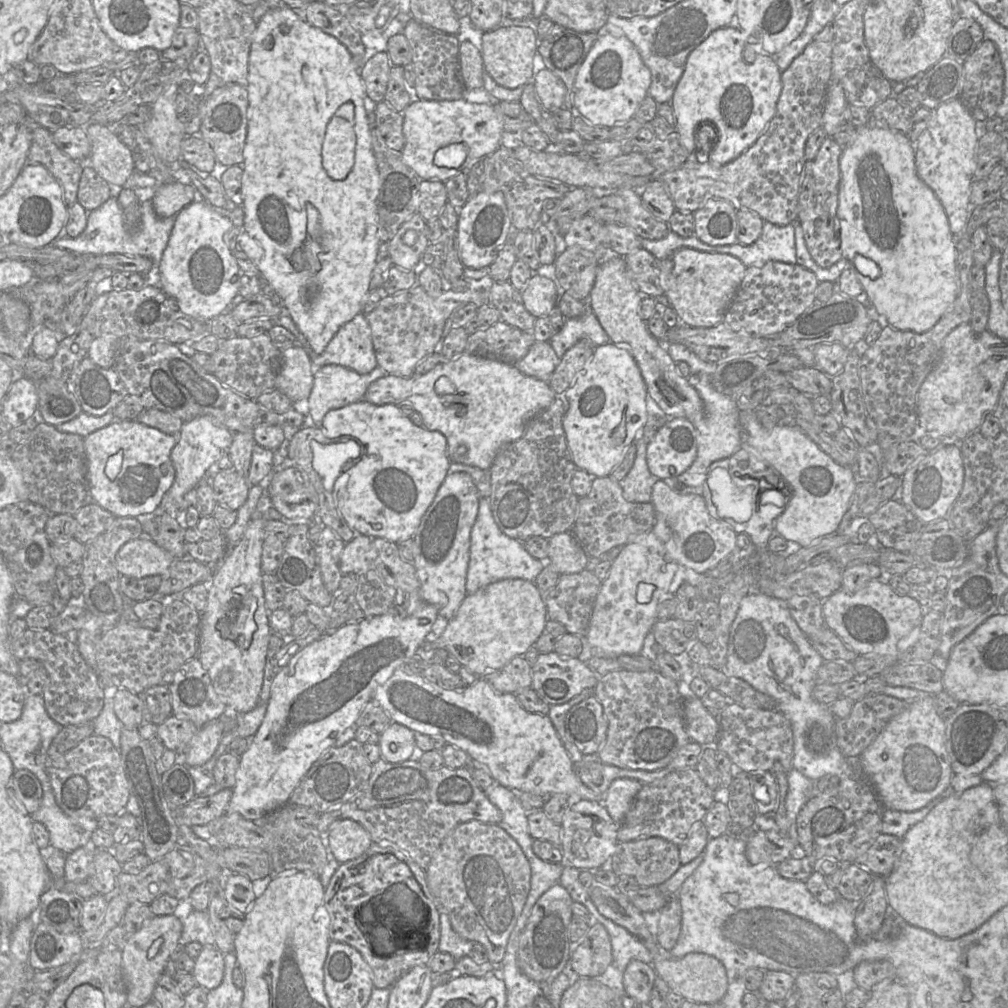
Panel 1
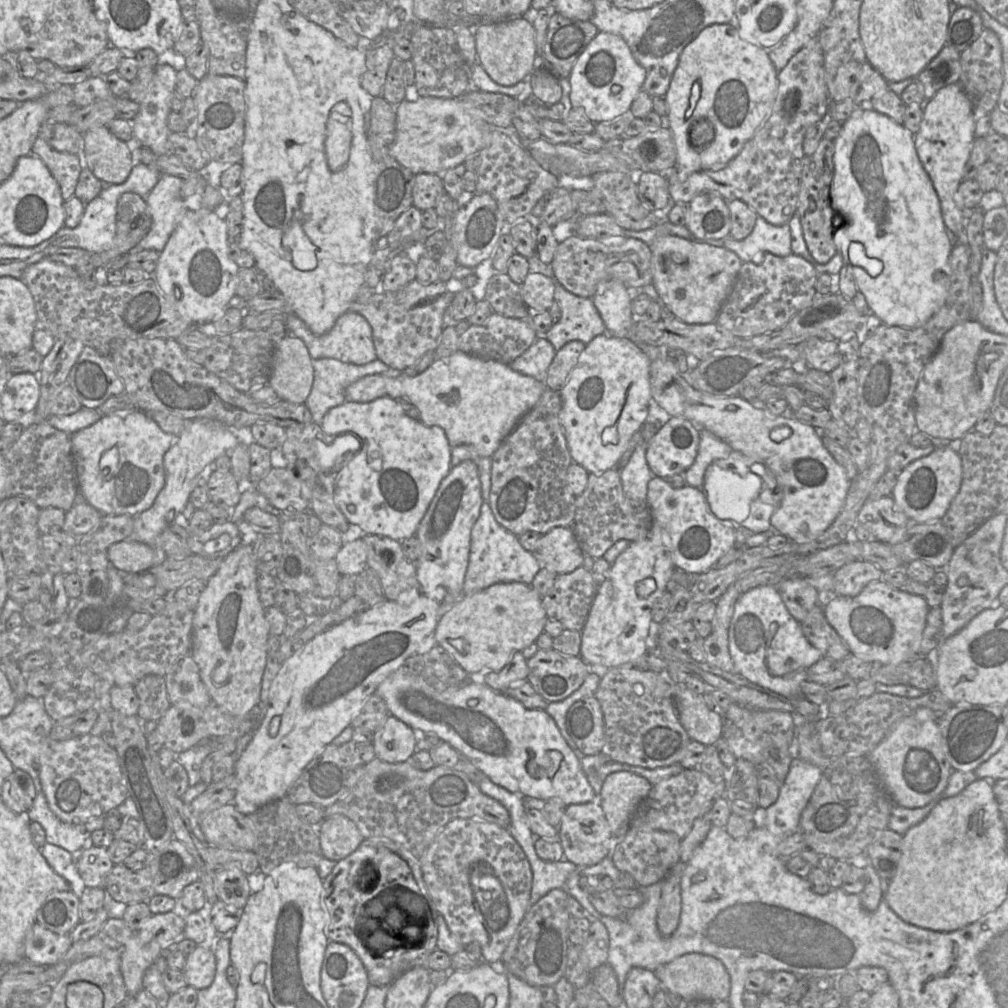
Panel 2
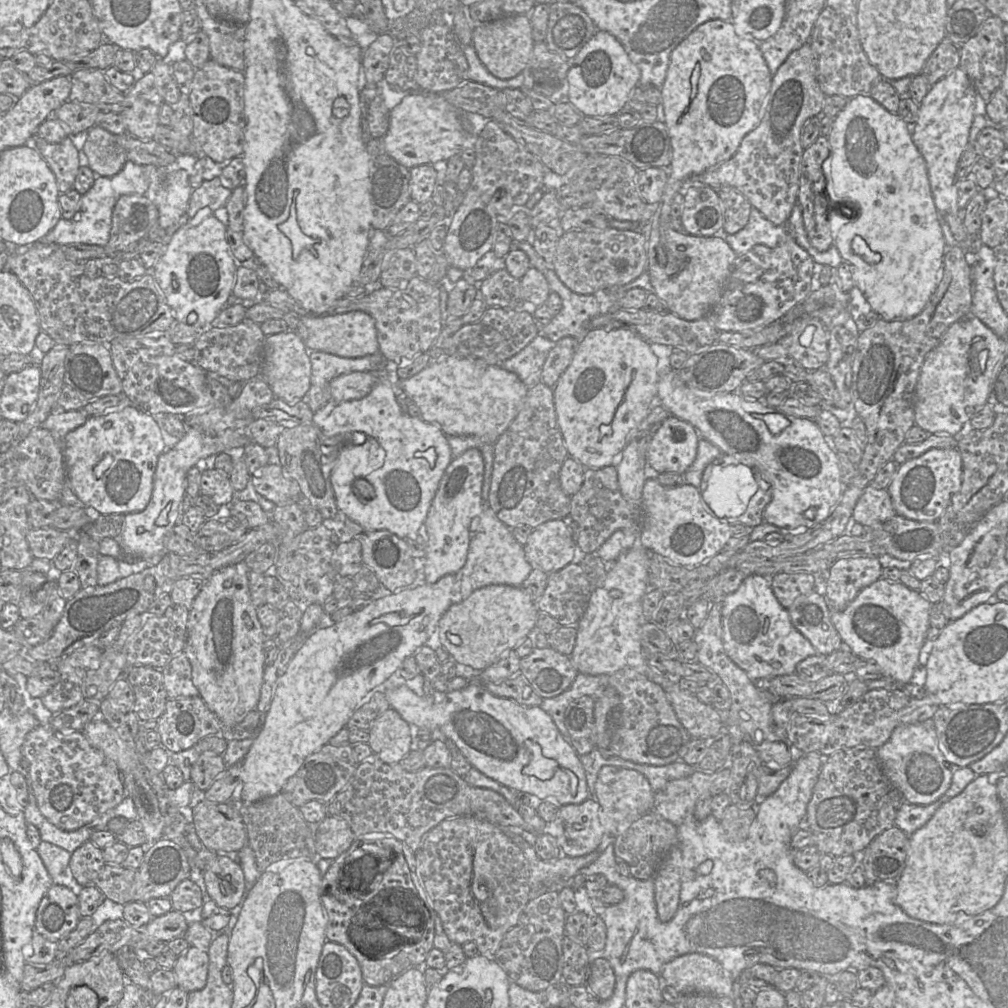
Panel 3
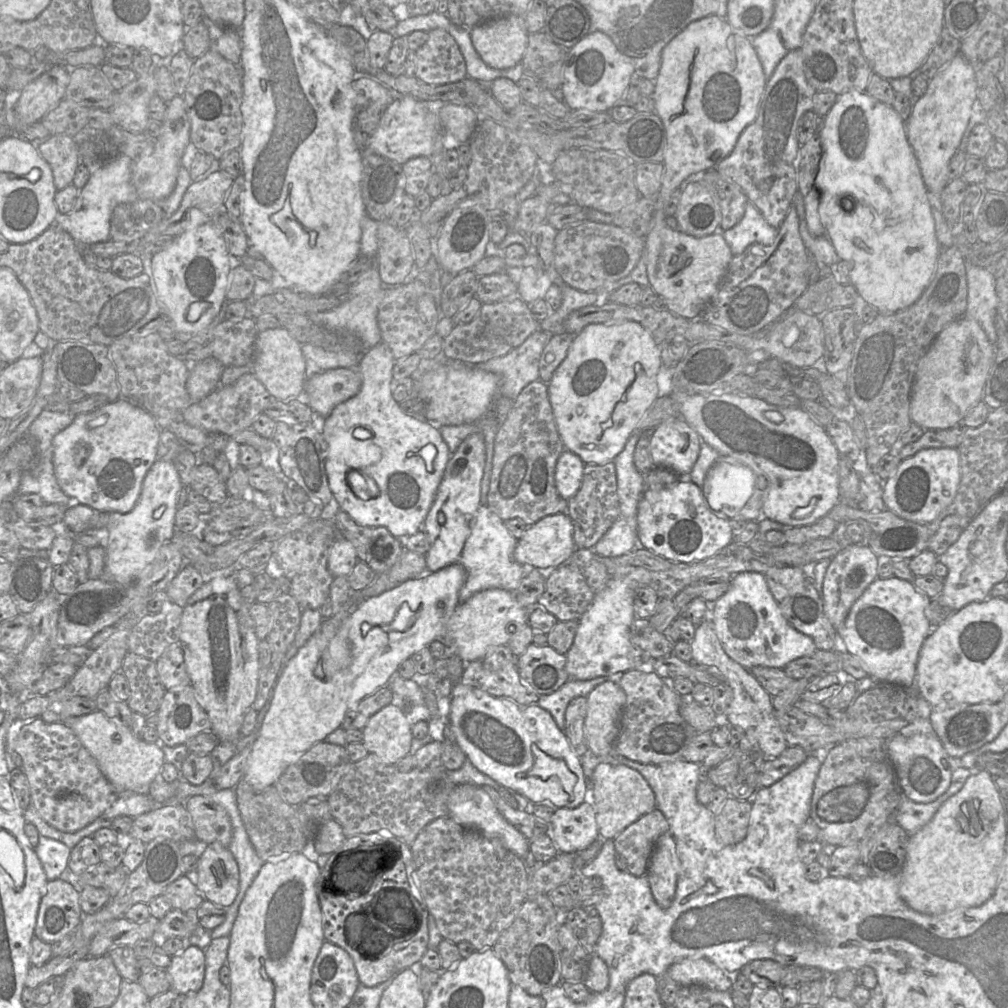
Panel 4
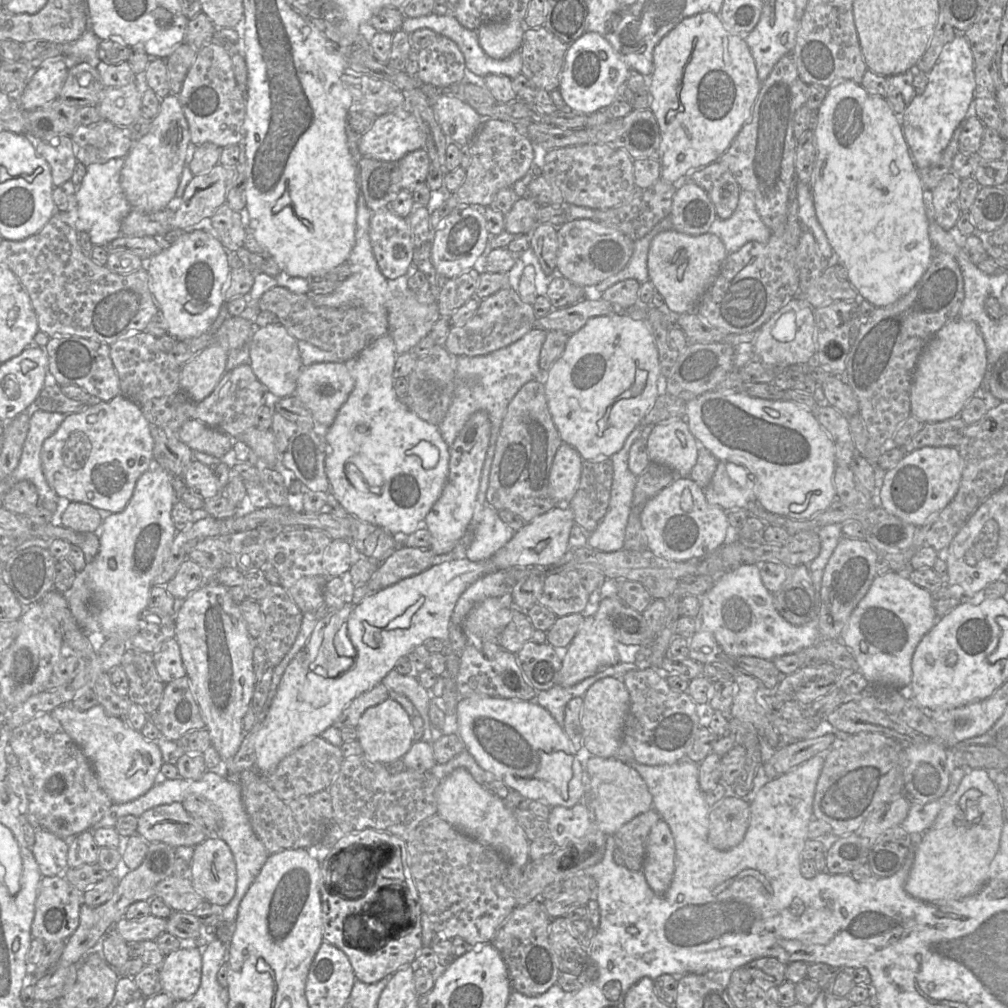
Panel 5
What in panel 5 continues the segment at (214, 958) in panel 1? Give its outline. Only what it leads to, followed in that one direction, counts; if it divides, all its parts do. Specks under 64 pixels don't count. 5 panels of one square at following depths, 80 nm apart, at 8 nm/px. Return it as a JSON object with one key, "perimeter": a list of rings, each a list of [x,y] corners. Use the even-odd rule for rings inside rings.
{"perimeter":[[[179,948],[164,957],[159,967],[162,992],[175,1001],[191,998],[200,987],[202,949]]]}

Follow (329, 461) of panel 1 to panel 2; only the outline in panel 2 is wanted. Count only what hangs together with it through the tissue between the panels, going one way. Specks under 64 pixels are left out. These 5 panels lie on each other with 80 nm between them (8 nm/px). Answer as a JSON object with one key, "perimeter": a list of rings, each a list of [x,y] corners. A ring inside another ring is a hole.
{"perimeter":[[[344,433],[336,436],[329,444],[315,439],[314,446],[317,462],[322,470],[331,472],[335,467],[336,475],[345,459],[360,449],[361,442],[353,433]]]}

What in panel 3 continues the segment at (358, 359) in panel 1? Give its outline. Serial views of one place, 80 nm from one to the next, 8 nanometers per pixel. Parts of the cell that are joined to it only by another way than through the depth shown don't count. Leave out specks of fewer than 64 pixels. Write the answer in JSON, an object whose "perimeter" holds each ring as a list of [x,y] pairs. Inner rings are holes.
{"perimeter":[[[355,310],[321,316],[308,313],[299,316],[299,319],[298,329],[289,331],[294,331],[301,337],[308,351],[323,351],[346,358],[364,357],[379,352],[375,320],[366,312]]]}

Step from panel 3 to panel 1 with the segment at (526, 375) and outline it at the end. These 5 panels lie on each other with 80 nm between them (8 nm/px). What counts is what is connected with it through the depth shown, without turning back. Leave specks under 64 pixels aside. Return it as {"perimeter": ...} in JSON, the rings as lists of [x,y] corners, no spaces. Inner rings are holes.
{"perimeter":[[[535,341],[527,354],[515,363],[525,375],[548,382],[560,362],[550,342]]]}

